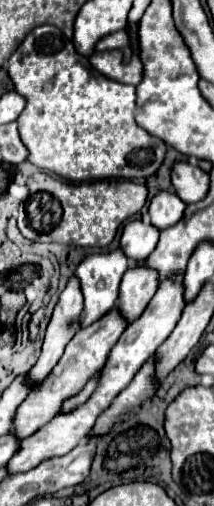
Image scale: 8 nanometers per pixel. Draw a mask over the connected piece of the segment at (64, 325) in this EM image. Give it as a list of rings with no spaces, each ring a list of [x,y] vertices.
[[[70,277],[66,289],[60,293],[60,299],[54,307],[54,315],[48,323],[44,345],[42,345],[42,355],[40,355],[38,363],[28,373],[28,381],[32,385],[38,385],[52,371],[52,367],[58,363],[58,359],[64,353],[66,343],[76,333],[76,329],[72,329],[72,325],[76,325],[80,315],[82,315],[80,285],[78,285],[76,277]]]

